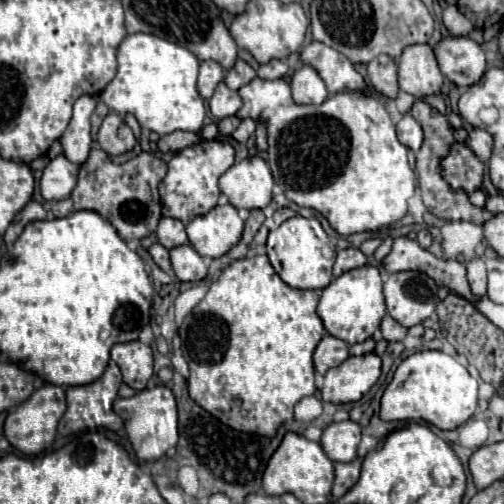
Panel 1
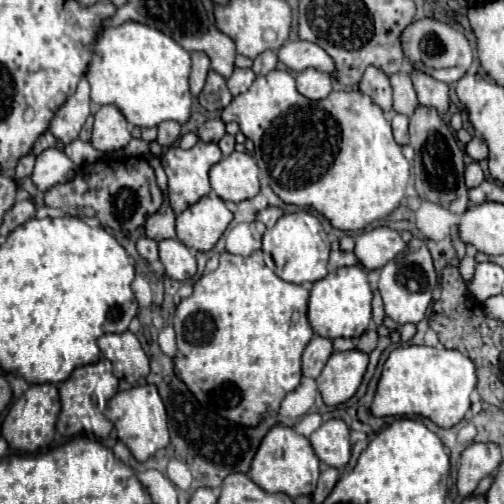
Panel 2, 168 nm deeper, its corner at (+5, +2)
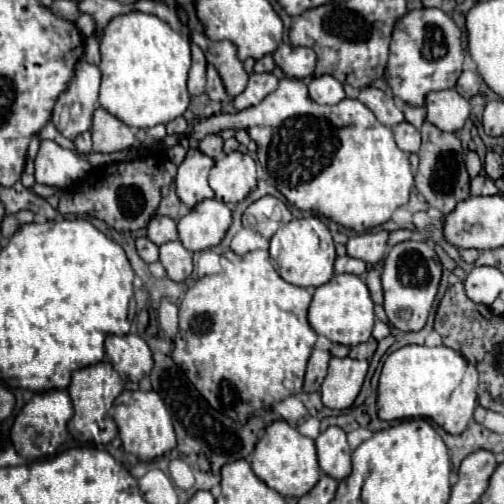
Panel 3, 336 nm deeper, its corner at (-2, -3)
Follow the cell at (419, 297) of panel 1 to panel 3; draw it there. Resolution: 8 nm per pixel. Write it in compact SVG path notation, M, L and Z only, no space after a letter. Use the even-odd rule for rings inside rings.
M403 241L391 247L389 255L383 261L383 295L385 295L385 313L389 323L399 331L421 331L427 323L429 311L433 307L437 289L441 281L441 261L433 247L425 241Z

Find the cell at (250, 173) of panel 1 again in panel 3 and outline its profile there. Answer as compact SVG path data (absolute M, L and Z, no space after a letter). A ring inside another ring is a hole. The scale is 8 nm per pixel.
M233 151L215 163L209 175L209 185L215 197L223 203L241 203L251 191L257 189L257 163L251 155Z

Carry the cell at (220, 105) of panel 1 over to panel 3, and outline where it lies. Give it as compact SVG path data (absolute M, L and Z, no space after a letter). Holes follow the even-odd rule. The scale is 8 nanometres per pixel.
M213 65L207 67L207 91L205 93L209 95L211 101L217 101L217 103L225 103L229 99L229 93L227 93L227 89Z

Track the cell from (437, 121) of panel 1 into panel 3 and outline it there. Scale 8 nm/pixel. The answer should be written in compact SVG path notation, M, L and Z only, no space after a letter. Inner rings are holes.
M423 123L421 127L423 145L419 151L419 171L415 175L415 187L425 197L425 201L439 209L443 215L449 215L457 203L469 199L469 173L465 169L465 151L455 133L447 133L437 129L431 123Z

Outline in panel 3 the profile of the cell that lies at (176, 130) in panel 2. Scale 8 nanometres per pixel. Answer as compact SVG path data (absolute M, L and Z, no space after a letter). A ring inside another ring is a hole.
M177 117L175 121L167 123L167 135L183 135L187 131L185 117Z

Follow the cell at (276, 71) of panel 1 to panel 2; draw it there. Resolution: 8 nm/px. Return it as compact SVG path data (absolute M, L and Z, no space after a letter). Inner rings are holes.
M268 50L268 52L262 52L260 56L254 58L254 66L252 66L252 70L254 70L258 76L264 76L264 74L272 72L272 70L276 68L276 64L278 64L276 52Z

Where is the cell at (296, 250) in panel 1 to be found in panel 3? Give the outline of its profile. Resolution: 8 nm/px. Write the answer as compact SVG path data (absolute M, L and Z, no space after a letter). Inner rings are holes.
M315 215L291 219L287 225L281 225L270 240L269 254L279 275L297 287L319 287L335 275L335 243L327 225Z

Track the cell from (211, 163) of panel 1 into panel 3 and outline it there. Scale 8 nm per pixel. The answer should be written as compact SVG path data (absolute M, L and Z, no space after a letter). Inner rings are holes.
M189 149L187 157L177 169L177 197L189 209L193 209L203 199L211 199L215 193L211 191L207 177L215 167L215 159L201 153L199 149Z

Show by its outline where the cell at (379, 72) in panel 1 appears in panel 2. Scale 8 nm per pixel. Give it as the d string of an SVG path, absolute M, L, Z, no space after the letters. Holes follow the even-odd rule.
M370 66L370 68L364 72L358 90L364 92L366 96L370 96L372 102L378 104L386 114L392 112L392 88L390 88L388 76L386 76L382 70Z

